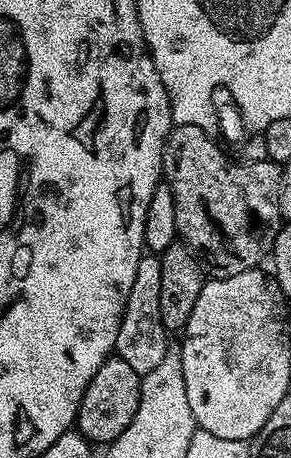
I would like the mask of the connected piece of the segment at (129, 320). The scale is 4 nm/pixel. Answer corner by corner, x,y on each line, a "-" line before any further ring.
147,252
137,264
133,288
129,288
129,300
123,309
114,353
121,360
125,360
125,364
129,364
133,372
142,376
157,368
157,363
165,356
168,341
169,332
161,324
161,264
156,255

